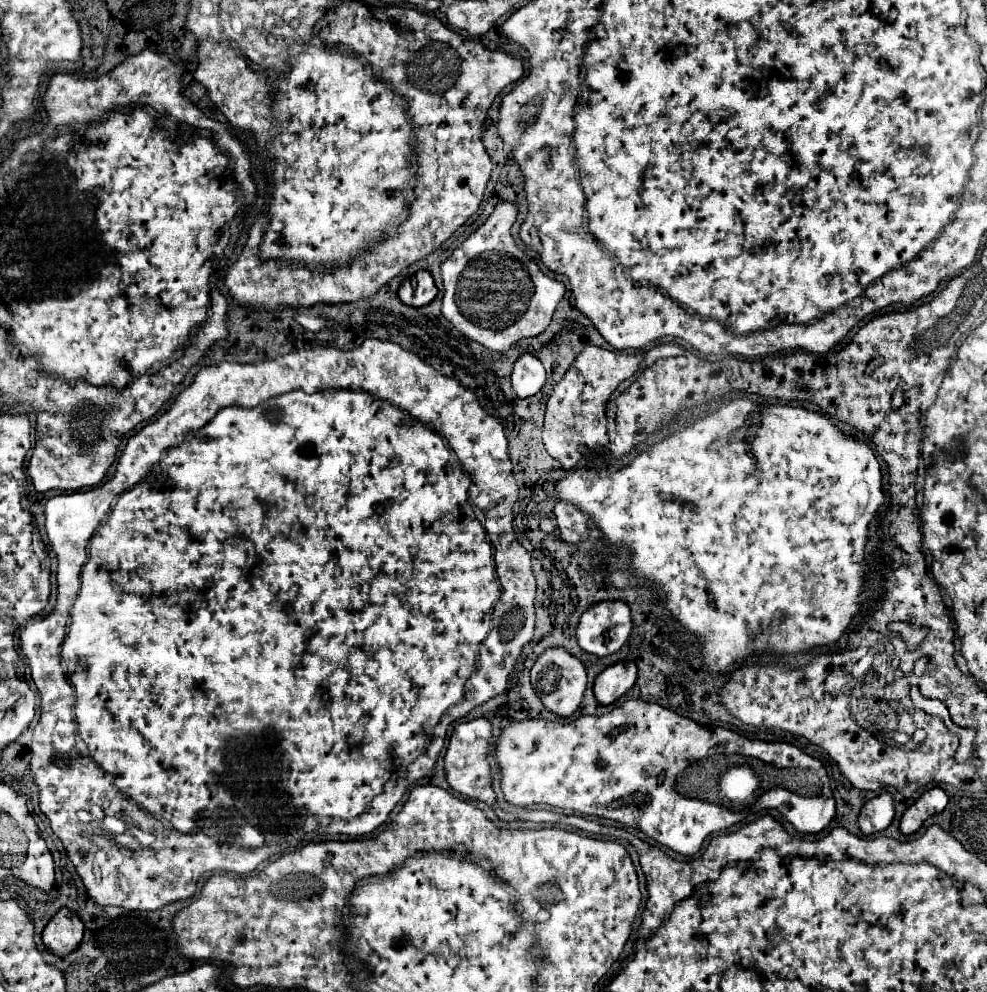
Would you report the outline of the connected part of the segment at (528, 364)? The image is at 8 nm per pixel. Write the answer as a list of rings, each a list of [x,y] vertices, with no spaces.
[[[521,354],[511,372],[511,386],[519,398],[535,396],[545,382],[545,368],[533,354]]]

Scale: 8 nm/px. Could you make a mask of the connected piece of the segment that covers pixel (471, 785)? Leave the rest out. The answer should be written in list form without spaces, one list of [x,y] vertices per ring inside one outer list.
[[[477,718],[477,720],[457,724],[451,738],[449,738],[449,746],[447,746],[447,752],[445,752],[445,758],[443,758],[445,760],[447,782],[459,794],[463,794],[471,800],[481,800],[481,802],[489,804],[491,808],[495,808],[495,814],[501,820],[517,820],[519,816],[503,812],[495,802],[495,792],[493,792],[493,786],[491,786],[491,770],[489,770],[489,762],[487,762],[489,742],[491,742],[491,722],[489,720]]]

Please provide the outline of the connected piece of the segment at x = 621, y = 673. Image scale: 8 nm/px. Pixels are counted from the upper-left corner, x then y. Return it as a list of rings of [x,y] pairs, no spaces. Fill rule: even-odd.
[[[617,662],[595,678],[595,698],[599,704],[613,704],[619,696],[623,696],[637,680],[637,666],[635,662]]]

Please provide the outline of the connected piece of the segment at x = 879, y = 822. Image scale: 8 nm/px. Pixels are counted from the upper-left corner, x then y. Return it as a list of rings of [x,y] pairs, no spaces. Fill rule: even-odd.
[[[883,792],[875,798],[871,798],[859,814],[859,828],[865,836],[877,834],[885,830],[895,818],[895,808],[893,808],[893,796],[889,792]]]

